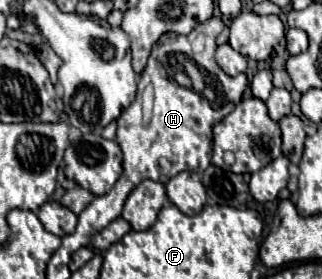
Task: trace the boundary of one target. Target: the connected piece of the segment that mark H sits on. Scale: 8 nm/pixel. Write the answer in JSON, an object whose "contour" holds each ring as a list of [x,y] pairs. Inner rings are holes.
{"contour":[[[211,17],[205,23],[197,25],[189,35],[179,35],[179,33],[165,33],[151,49],[151,55],[147,59],[147,65],[143,69],[143,73],[139,75],[139,91],[137,91],[137,99],[123,109],[123,113],[117,117],[117,145],[123,151],[123,173],[119,177],[119,181],[113,185],[113,189],[105,195],[93,197],[91,205],[87,205],[87,209],[79,215],[79,223],[77,229],[71,235],[61,237],[61,247],[69,251],[69,255],[73,251],[77,251],[79,247],[89,247],[89,239],[105,228],[113,219],[117,219],[121,215],[123,209],[123,201],[125,197],[131,193],[131,189],[143,181],[143,179],[153,179],[159,183],[167,183],[171,179],[171,173],[177,175],[181,171],[195,171],[195,173],[203,173],[203,169],[207,169],[207,165],[211,165],[211,155],[213,155],[213,125],[219,123],[225,115],[229,115],[235,105],[241,101],[243,91],[247,89],[247,75],[239,73],[237,77],[227,77],[227,75],[215,75],[217,81],[217,93],[215,93],[215,103],[205,99],[201,93],[181,87],[177,85],[173,79],[169,79],[167,71],[165,71],[165,59],[169,57],[169,53],[183,53],[193,57],[193,41],[197,37],[203,39],[203,53],[213,53],[215,51],[215,39],[221,33],[221,29],[225,27],[225,23],[221,21],[221,17]],[[147,85],[153,85],[153,93],[155,93],[155,103],[153,103],[153,115],[151,115],[151,123],[145,127],[143,125],[143,113],[141,113],[141,95],[143,89]],[[161,159],[171,163],[171,169],[165,173],[161,169]]]}

